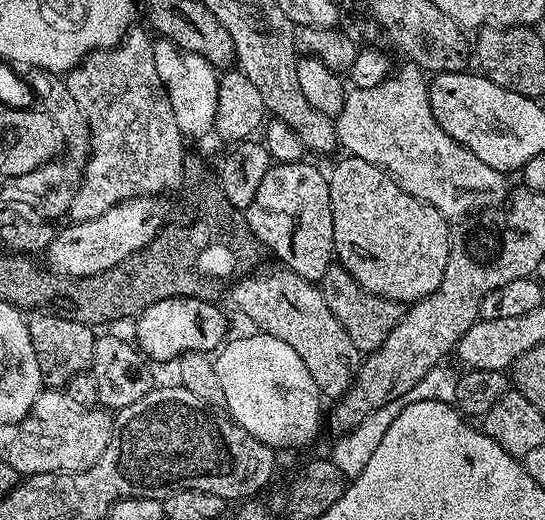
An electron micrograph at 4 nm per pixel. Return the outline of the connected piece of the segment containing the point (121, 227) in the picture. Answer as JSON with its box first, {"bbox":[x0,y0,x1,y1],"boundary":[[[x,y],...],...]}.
{"bbox":[45,196,164,279],"boundary":[[[158,196],[131,197],[120,205],[109,207],[97,219],[76,220],[56,232],[45,252],[46,268],[60,277],[78,279],[104,273],[118,265],[130,262],[137,253],[142,253],[152,244],[164,228],[163,205]]]}

